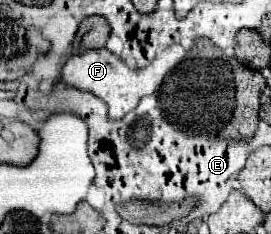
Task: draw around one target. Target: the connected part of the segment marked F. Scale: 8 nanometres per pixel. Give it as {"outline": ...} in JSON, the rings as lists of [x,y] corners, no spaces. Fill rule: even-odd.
{"outline":[[[173,44],[165,52],[161,52],[149,66],[139,68],[139,70],[131,70],[131,68],[125,66],[125,62],[121,58],[111,54],[107,48],[87,50],[79,56],[71,56],[65,62],[59,82],[67,84],[67,86],[73,86],[77,90],[95,94],[97,98],[101,98],[107,104],[109,120],[121,120],[127,112],[131,112],[139,104],[139,100],[143,96],[153,94],[161,86],[163,78],[183,60],[183,56],[185,56],[185,48],[181,44]]]}

